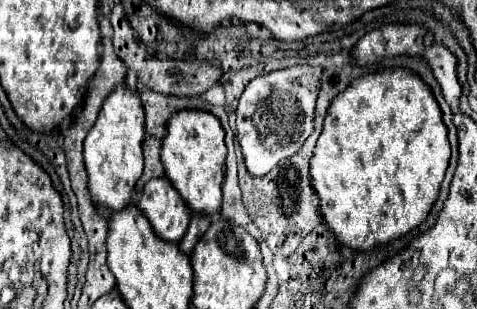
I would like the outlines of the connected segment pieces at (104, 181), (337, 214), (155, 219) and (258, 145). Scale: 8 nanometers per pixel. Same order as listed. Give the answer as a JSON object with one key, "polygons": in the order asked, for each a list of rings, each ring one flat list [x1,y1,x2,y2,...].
{"polygons":[[[119,84,105,98,97,122,89,130,85,138,85,168,89,174,89,192,97,206,105,206,107,210,121,210,133,200,133,188,143,172,143,154,141,144,145,138,145,110,141,104,141,96,137,88,127,88,127,84]],[[389,68,359,76,327,110,323,132,311,158,313,188,321,200,321,216,339,242,369,250,417,228,429,214,449,164,449,142,443,114,431,88,411,70]],[[153,178,145,184,139,208,159,238,175,244,181,242,191,222,191,210,167,178]],[[291,66,259,78,253,78,235,110,237,140,241,144,245,166,251,176,265,176,281,160,299,152,301,144,313,132,315,100,319,92,319,66]]]}

